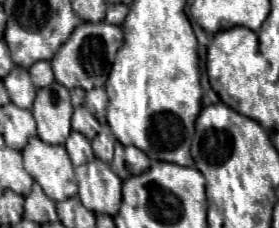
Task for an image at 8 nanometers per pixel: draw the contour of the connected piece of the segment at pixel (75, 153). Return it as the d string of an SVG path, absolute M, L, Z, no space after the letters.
M72 132L70 138L66 140L64 148L70 154L70 160L74 162L74 166L80 166L80 164L86 164L86 162L94 160L94 152L92 152L92 146L90 146L90 140L80 132Z

